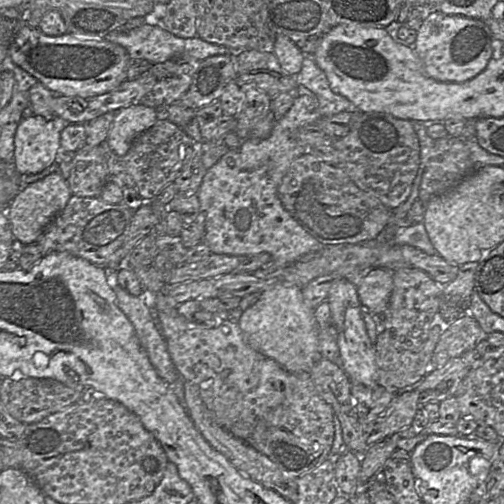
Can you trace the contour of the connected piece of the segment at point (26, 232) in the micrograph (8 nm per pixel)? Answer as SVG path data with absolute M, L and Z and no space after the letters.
M59 172L28 185L6 210L14 239L25 246L36 243L45 228L65 208L71 195L67 180Z

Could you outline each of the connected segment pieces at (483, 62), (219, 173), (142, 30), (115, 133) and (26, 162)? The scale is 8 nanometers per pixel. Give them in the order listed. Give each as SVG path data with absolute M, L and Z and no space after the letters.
M432 11L423 20L412 48L422 62L425 75L444 83L463 83L474 78L485 69L493 52L491 32L482 21L462 15L445 15L438 11Z
M303 54L300 72L296 77L296 87L290 109L276 121L271 134L264 139L245 139L238 149L229 150L219 161L209 168L196 192L199 200L199 212L196 221L203 226L202 243L212 254L230 256L254 256L268 253L276 268L284 268L298 261L310 252L317 252L322 245L309 235L283 208L278 196L278 187L295 158L303 153L293 139L294 132L318 119L341 112L355 111L353 104L344 96L334 93L325 73L316 64L310 54Z
M144 23L143 25L128 32L118 32L117 30L114 30L110 32L105 38L123 46L127 50L131 60L147 60L152 65L163 63L166 60L184 60L196 62L211 56L223 54L230 54L233 57L236 57L239 53L246 51L233 50L225 46L208 43L198 36L187 39L179 38L166 31L159 23Z
M133 104L118 110L108 132L106 145L118 157L123 157L137 135L152 127L158 112L152 107Z
M31 115L22 119L14 137L13 163L21 175L37 174L50 167L60 148L61 130L68 124L57 116L54 120L46 120L40 115Z

